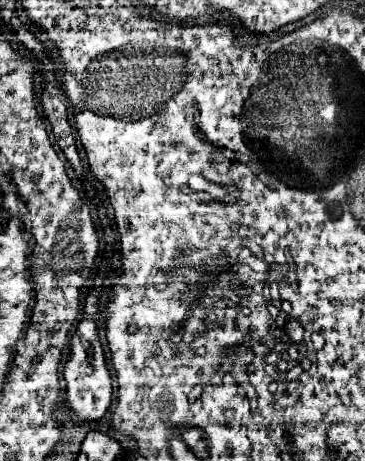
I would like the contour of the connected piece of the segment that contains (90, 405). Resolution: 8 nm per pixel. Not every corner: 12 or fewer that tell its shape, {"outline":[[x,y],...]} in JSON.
{"outline":[[79,323],[63,377],[67,407],[99,421],[111,375],[95,323]]}

